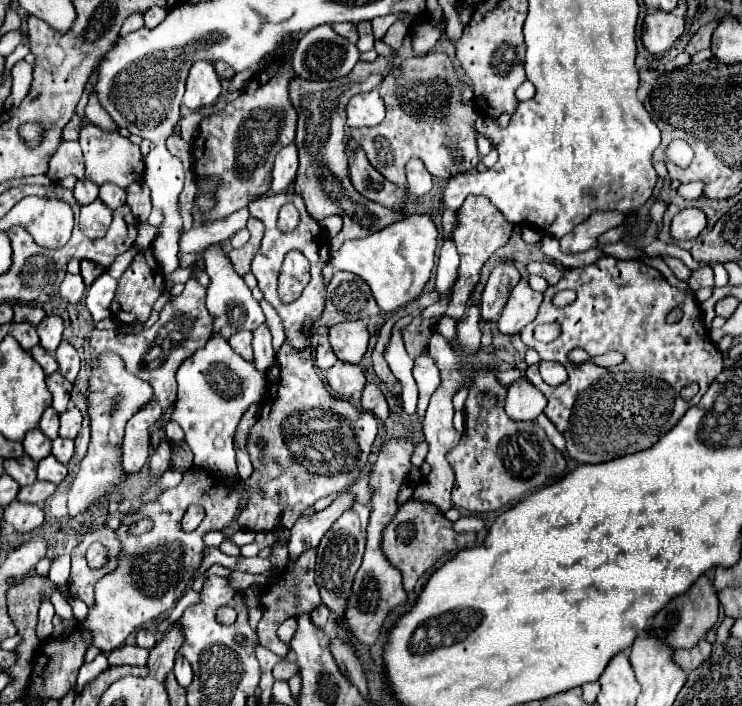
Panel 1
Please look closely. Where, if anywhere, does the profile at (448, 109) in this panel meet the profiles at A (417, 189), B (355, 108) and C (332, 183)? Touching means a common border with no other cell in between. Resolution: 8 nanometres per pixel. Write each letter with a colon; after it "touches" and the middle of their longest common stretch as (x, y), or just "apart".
A: touches (424, 166)
B: touches (384, 106)
C: touches (384, 78)

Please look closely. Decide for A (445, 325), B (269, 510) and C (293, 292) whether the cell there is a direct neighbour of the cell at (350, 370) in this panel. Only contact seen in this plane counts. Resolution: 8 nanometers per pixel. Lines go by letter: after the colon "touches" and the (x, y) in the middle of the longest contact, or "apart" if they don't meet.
A: apart
B: touches (339, 397)
C: apart

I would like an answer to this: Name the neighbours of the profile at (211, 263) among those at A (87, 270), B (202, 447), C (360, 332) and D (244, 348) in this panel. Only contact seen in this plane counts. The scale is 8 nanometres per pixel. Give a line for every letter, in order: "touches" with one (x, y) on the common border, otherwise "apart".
A: apart
B: touches (220, 336)
C: apart
D: touches (238, 331)

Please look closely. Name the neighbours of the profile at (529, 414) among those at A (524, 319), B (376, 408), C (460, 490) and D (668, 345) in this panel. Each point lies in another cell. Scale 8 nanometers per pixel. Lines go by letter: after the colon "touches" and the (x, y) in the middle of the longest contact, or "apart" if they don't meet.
A: apart
B: apart
C: touches (508, 415)
D: touches (538, 390)

